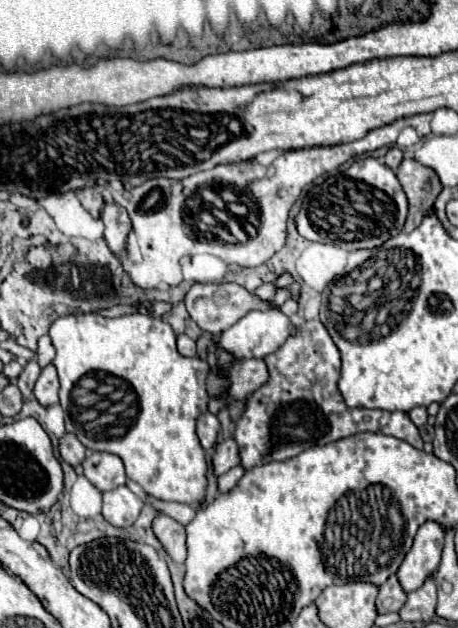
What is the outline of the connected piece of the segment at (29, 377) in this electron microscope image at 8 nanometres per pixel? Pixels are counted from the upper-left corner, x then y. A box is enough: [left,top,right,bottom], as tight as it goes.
[17,361,41,399]

